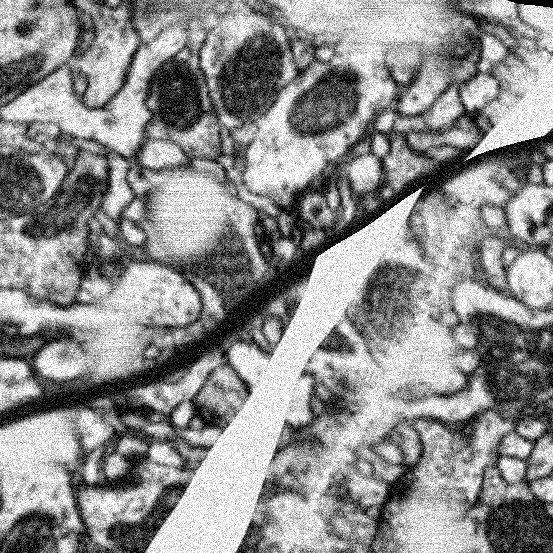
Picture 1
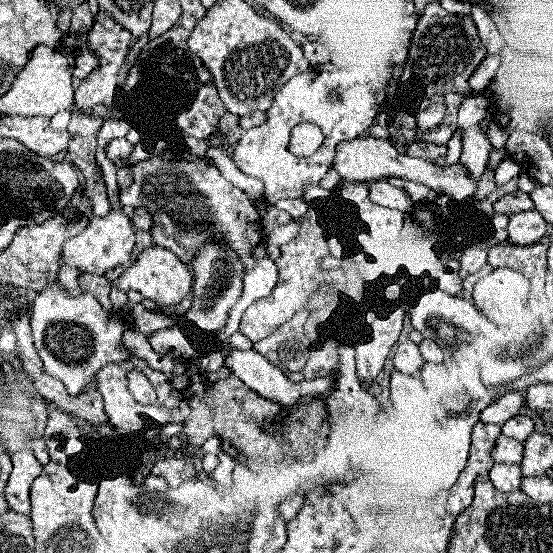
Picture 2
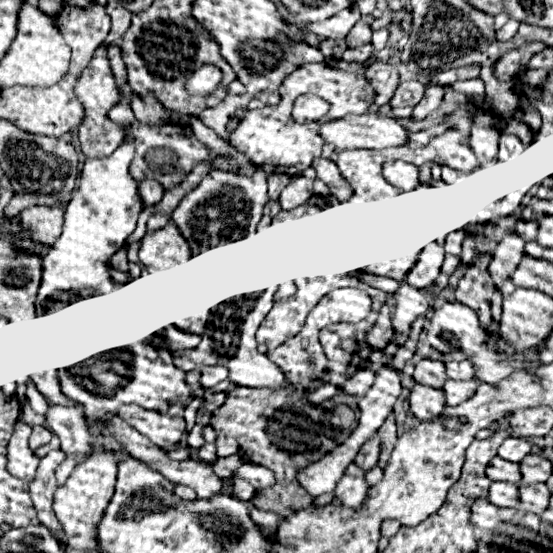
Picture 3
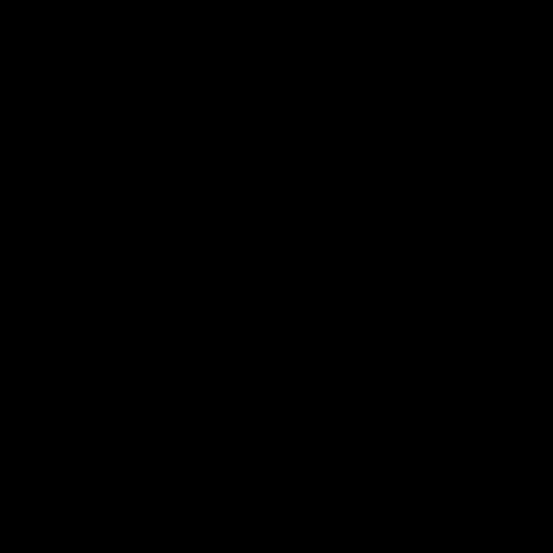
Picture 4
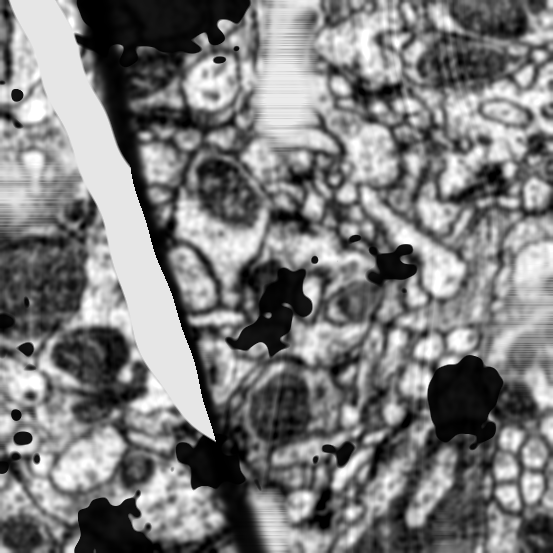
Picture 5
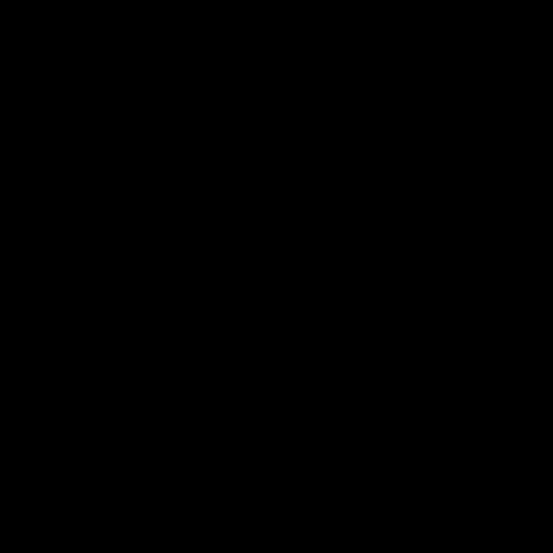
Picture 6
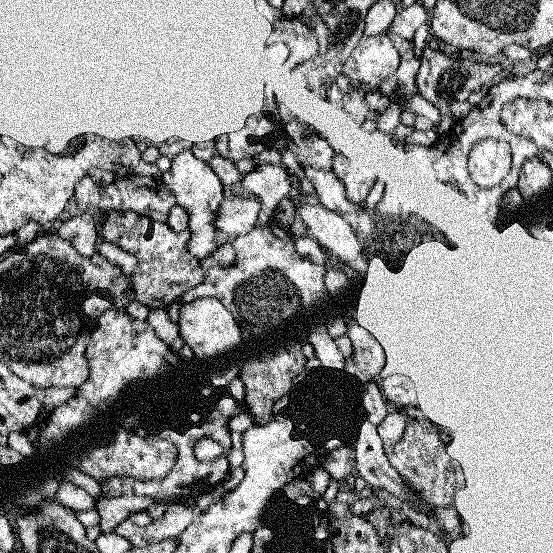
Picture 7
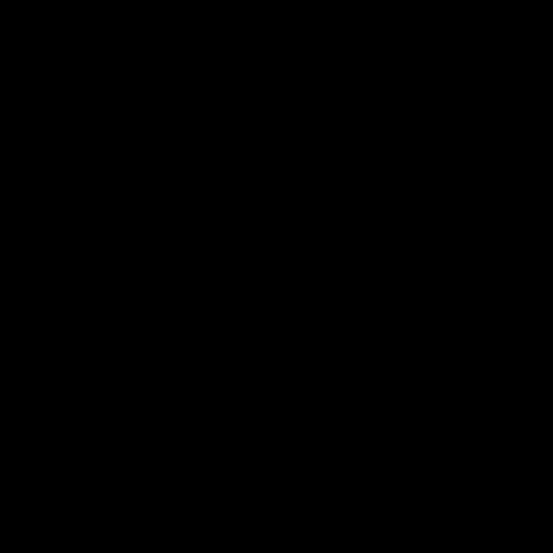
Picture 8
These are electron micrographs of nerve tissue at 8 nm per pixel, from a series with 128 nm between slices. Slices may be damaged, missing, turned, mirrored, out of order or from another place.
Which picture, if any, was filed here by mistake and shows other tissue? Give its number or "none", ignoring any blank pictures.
none

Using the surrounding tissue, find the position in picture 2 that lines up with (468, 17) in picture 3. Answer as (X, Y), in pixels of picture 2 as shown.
(466, 44)

